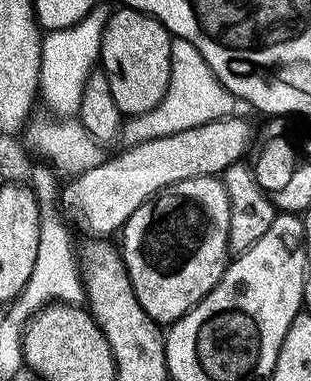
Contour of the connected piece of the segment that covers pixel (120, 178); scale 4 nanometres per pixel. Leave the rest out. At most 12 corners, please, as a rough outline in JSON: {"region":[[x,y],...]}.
{"region":[[221,117],[67,180],[65,216],[114,235],[167,185],[221,175],[250,125]]}

